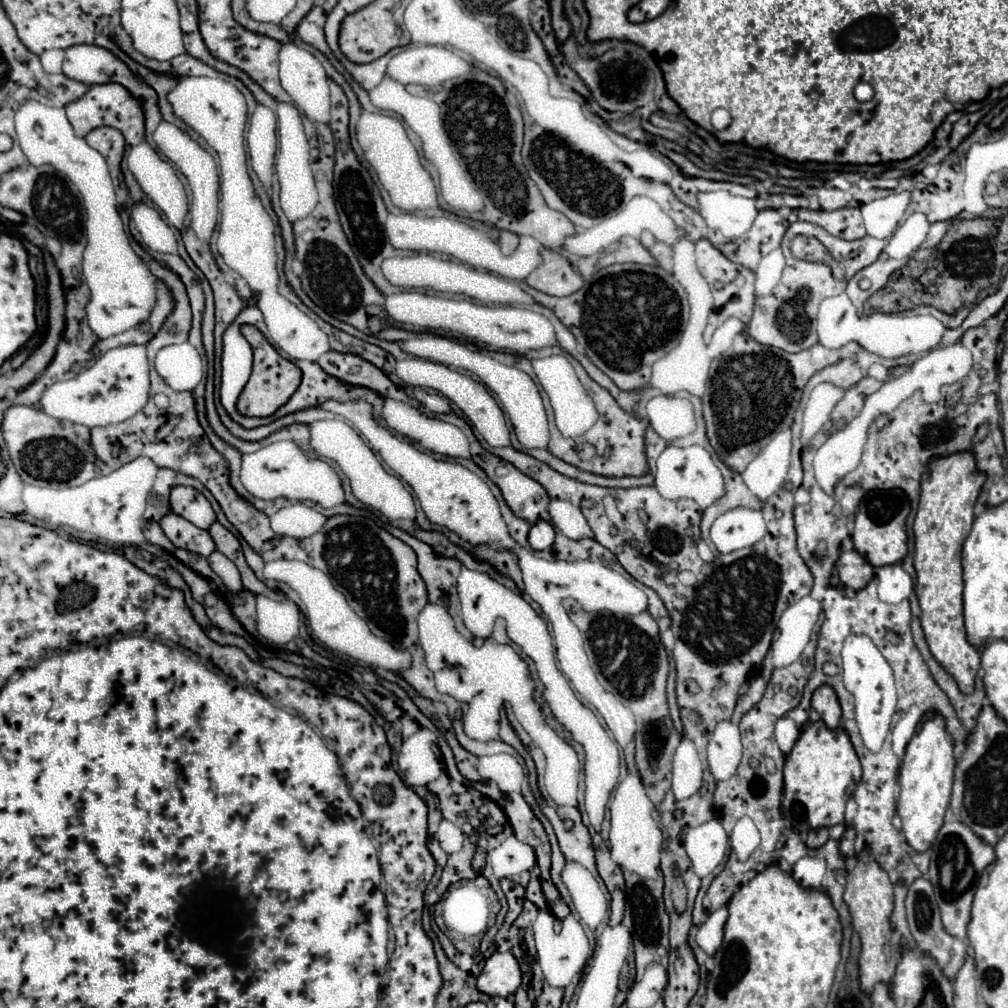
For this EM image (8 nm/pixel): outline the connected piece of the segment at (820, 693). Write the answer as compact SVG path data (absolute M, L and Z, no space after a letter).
M820 686L816 688L814 696L812 696L812 708L820 714L820 718L826 722L828 728L838 728L840 724L840 702L836 692L830 686Z

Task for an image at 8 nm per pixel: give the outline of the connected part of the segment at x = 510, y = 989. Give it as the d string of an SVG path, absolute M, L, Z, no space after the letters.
M494 952L478 978L478 988L490 996L510 996L522 982L520 966L512 952Z

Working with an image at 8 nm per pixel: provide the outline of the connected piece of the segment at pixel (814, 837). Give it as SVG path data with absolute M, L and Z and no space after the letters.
M812 828L808 832L806 846L808 848L820 848L820 844L824 844L824 840L828 840L828 828Z

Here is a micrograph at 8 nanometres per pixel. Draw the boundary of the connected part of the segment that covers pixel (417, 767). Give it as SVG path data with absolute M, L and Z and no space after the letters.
M426 728L404 740L398 754L398 768L406 786L426 786L440 776L440 766L432 752L434 740L436 734Z

